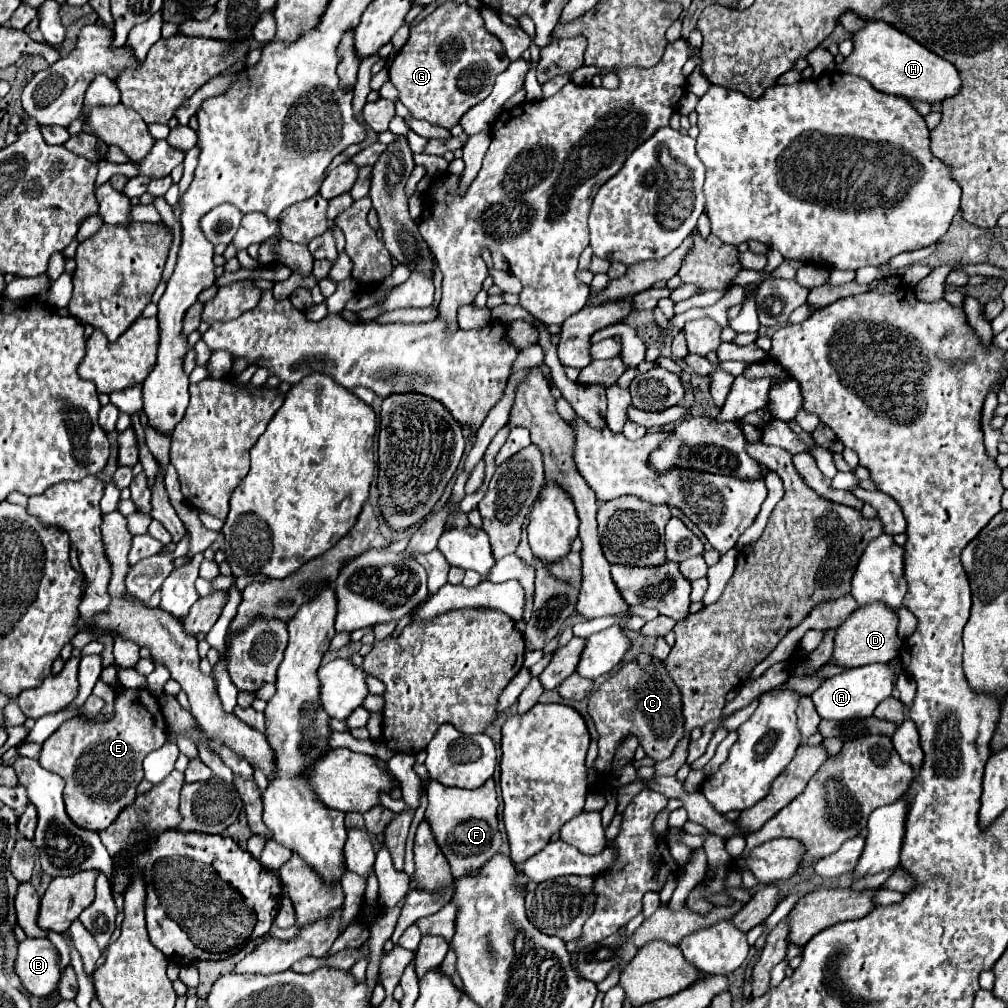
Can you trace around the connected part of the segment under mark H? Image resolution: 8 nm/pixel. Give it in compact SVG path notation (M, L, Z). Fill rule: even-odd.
M868 21L866 27L854 35L854 51L838 69L842 73L864 77L882 93L898 95L908 101L924 101L930 105L942 103L944 99L956 95L962 87L960 73L952 63L882 21Z

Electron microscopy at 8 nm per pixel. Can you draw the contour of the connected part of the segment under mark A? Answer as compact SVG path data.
M874 663L866 667L846 669L840 675L826 679L820 685L820 689L814 691L812 701L822 719L842 721L842 719L854 719L854 717L870 717L878 707L878 703L882 703L892 695L894 675L896 675L896 669L890 667L888 663Z

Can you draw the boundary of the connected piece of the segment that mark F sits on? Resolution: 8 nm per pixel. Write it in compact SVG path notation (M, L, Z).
M490 779L480 789L460 789L446 787L442 783L430 781L428 785L428 809L424 819L430 823L430 829L452 865L452 877L462 877L470 869L480 869L492 855L500 851L502 833L498 829L498 799L496 785Z

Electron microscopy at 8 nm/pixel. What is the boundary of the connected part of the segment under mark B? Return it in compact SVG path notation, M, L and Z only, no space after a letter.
M24 939L18 945L14 973L36 997L48 997L60 981L60 955L48 939Z

